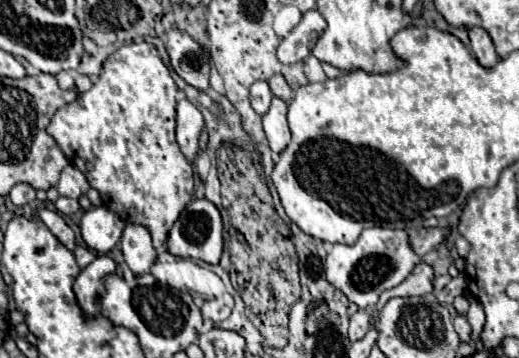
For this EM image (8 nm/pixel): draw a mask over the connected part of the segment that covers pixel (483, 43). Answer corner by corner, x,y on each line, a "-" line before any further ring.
469,28
469,40
471,40
471,52
473,56
479,60
479,64
483,68
493,68
493,64
497,64
499,56
495,52
493,40
489,38
489,34
483,28

